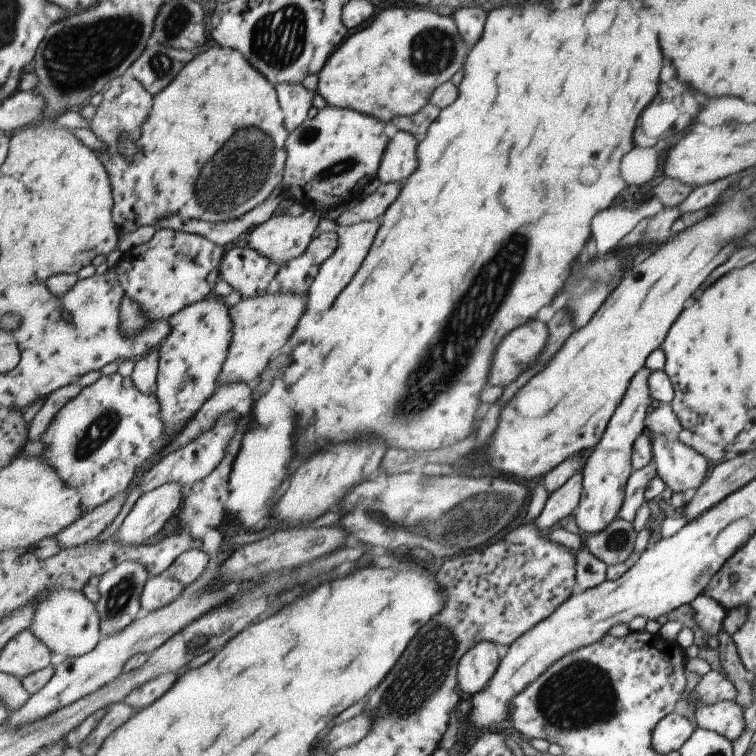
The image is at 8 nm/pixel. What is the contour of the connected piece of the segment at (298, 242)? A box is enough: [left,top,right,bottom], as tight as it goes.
[245,210,323,265]

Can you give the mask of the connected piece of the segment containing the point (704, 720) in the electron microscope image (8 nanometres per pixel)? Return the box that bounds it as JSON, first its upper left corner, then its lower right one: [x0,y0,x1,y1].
[694,700,745,741]

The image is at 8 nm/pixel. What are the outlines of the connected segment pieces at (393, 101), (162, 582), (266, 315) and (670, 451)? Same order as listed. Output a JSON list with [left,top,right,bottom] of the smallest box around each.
[[316,8,469,122],[142,576,186,612],[218,293,308,388],[651,435,709,495]]

